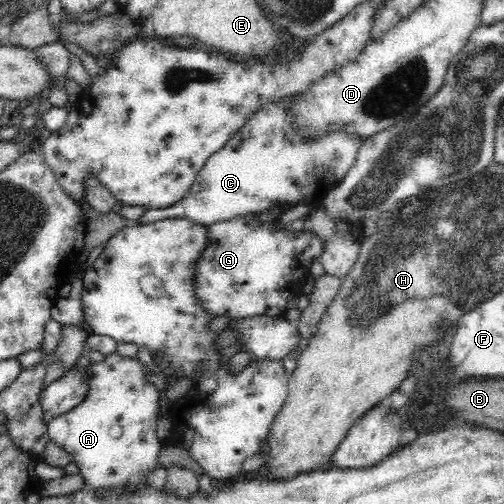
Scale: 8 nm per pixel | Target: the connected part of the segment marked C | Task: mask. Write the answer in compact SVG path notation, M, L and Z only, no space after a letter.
M294 92L290 96L268 100L266 104L258 106L258 110L248 116L248 120L230 136L230 140L226 140L224 147L206 160L182 200L168 208L147 210L138 224L151 224L167 219L187 219L207 228L218 222L230 222L248 216L259 217L264 212L270 212L272 207L282 207L285 212L298 204L307 204L310 211L312 207L320 206L325 196L338 188L346 178L358 158L358 152L365 139L362 136L352 137L336 131L303 136L291 118L291 106L301 94L302 92Z

